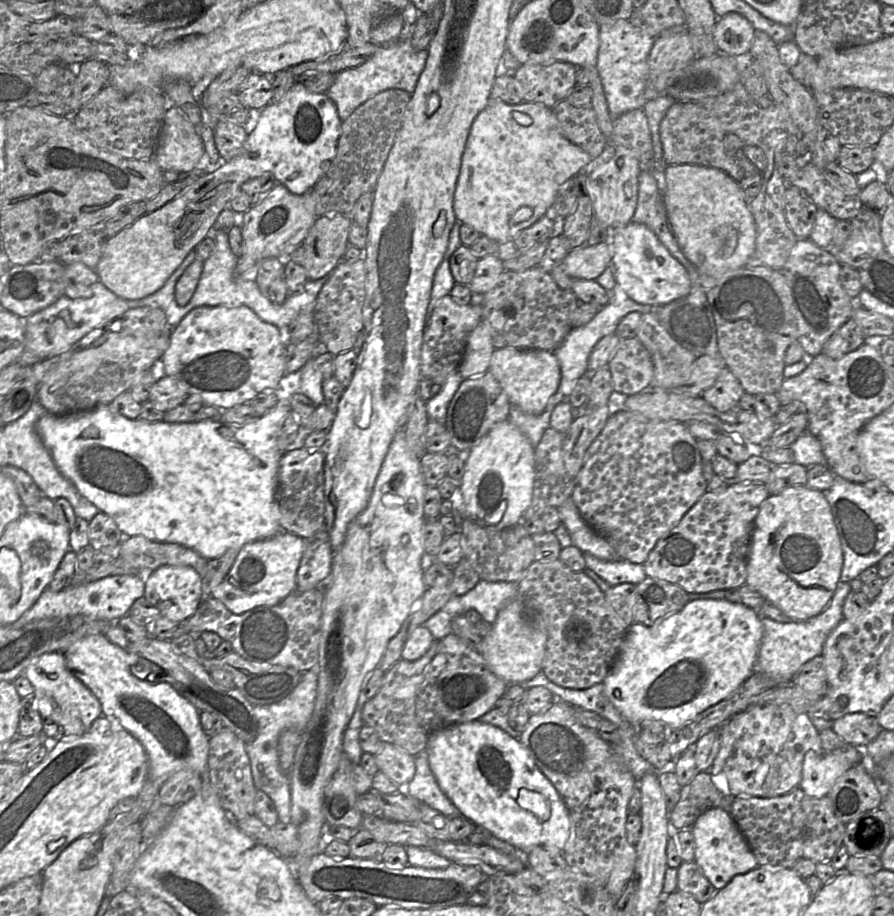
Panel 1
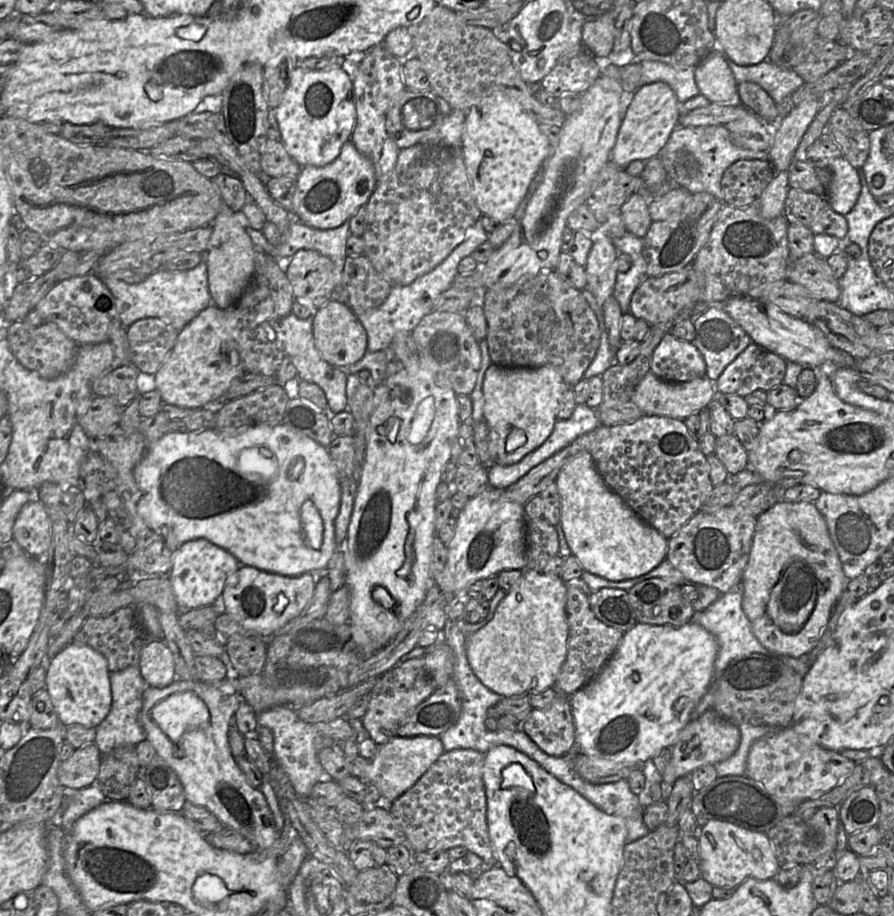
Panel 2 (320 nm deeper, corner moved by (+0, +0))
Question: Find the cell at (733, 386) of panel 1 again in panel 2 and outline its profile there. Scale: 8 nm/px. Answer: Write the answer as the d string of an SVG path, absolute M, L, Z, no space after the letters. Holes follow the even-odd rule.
M751 342L715 382L716 392L745 397L756 390L770 391L783 382L787 361Z

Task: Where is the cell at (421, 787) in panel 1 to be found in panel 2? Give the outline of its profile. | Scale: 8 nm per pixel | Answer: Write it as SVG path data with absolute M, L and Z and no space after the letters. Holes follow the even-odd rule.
M448 619L445 628L440 631L440 641L446 644L451 650L453 679L456 682L462 703L457 722L439 735L444 751L471 749L485 754L495 746L508 745L526 754L553 776L565 776L569 770L569 759L567 757L548 755L523 730L508 731L497 729L496 731L490 731L486 728L485 720L487 719L488 708L499 703L504 697L489 690L473 673L466 654L466 637L460 629L459 623L448 621Z

